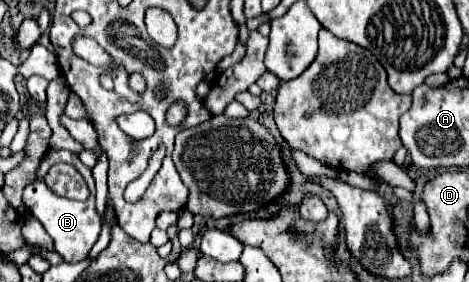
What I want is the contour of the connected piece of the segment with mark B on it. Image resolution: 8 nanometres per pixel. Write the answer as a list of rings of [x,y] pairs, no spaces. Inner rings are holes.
[[[48,151],[38,167],[36,179],[24,189],[22,195],[24,205],[28,207],[28,211],[44,225],[46,233],[52,237],[54,241],[54,249],[64,257],[64,261],[68,263],[78,263],[82,259],[86,259],[88,251],[92,249],[92,245],[98,241],[100,229],[102,229],[102,217],[96,211],[96,189],[94,189],[94,179],[92,179],[92,169],[88,169],[86,165],[82,165],[82,161],[78,159],[78,155],[70,153],[70,151]],[[54,163],[72,163],[76,165],[76,169],[82,169],[82,177],[86,179],[88,187],[90,187],[90,197],[86,201],[72,201],[72,199],[62,199],[58,195],[54,195],[46,183],[44,183],[44,175],[48,173],[48,169]]]

